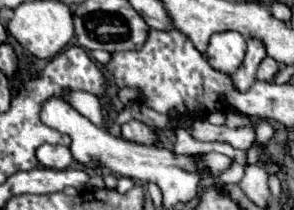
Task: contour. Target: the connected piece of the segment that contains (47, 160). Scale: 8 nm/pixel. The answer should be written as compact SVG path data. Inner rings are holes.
M44 144L38 148L36 152L38 156L38 162L46 168L56 168L56 170L64 170L72 164L72 152L66 148L66 146L50 146L50 144Z

